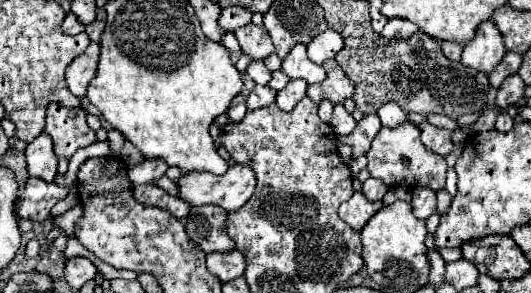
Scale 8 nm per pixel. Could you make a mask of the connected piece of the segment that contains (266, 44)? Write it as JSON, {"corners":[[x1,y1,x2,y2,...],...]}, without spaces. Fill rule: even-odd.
{"corners":[[252,23,244,25,242,29,236,29,236,37,242,53,248,55,252,61,264,61,274,53,274,45,270,41,270,35,264,31,264,27]]}

